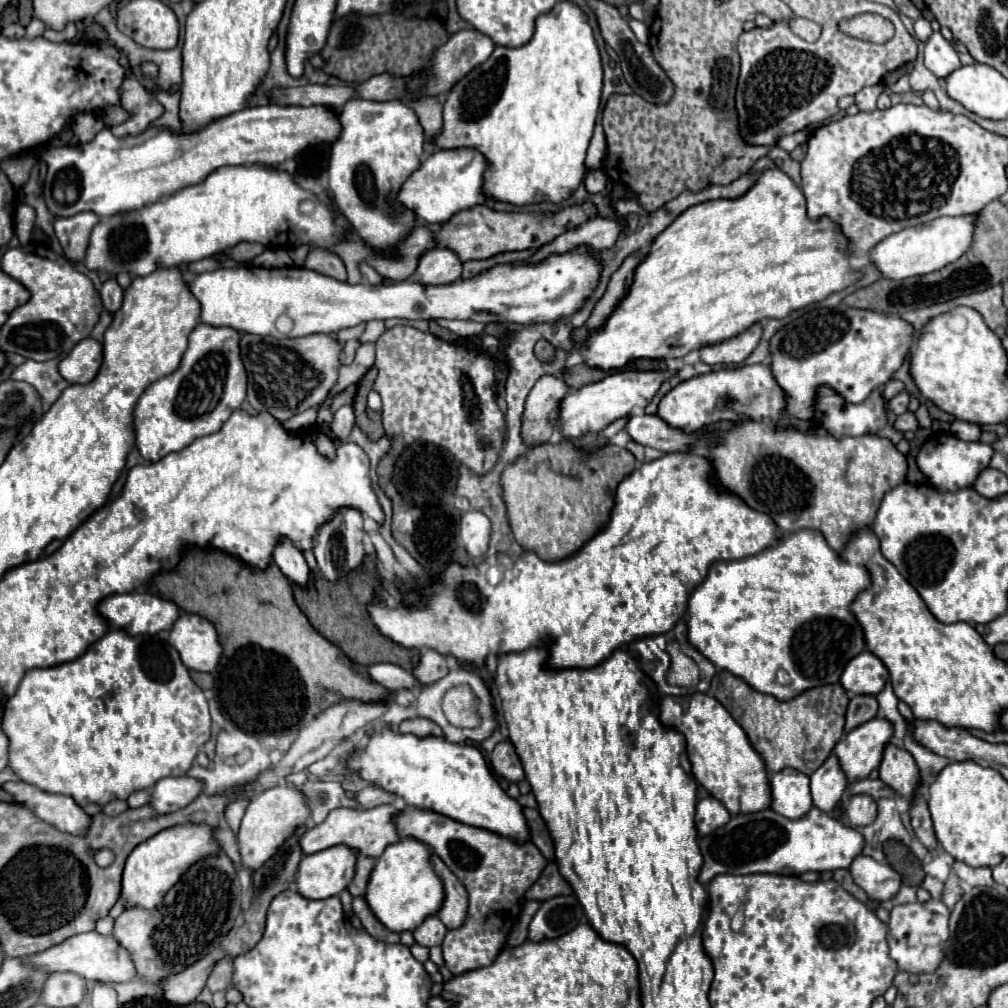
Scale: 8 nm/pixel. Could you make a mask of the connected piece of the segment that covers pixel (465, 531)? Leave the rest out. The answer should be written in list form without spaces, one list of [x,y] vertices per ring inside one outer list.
[[[466,512],[460,522],[460,534],[464,548],[472,558],[482,558],[488,552],[490,520],[482,512]]]

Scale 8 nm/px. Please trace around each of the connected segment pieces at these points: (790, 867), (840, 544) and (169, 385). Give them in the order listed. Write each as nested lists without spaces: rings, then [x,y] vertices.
[[[768,808],[756,814],[732,816],[728,824],[718,828],[710,836],[700,838],[700,852],[704,856],[704,864],[698,880],[706,886],[718,874],[772,872],[798,876],[808,870],[846,870],[850,868],[854,856],[862,854],[862,848],[864,840],[856,828],[844,826],[820,808],[812,808],[800,820],[784,818]]]
[[[770,420],[738,422],[734,430],[722,436],[718,446],[708,450],[708,458],[712,460],[716,480],[724,490],[730,490],[740,498],[744,498],[750,508],[772,516],[772,520],[782,532],[798,532],[802,528],[820,530],[836,552],[844,550],[846,542],[852,538],[852,522],[854,534],[858,530],[872,526],[874,516],[884,498],[884,492],[902,484],[908,472],[906,456],[898,452],[888,438],[872,434],[860,438],[846,436],[842,440],[836,440],[828,434],[826,436],[802,434],[794,428],[776,432],[776,426]]]
[[[200,322],[188,338],[188,350],[184,352],[178,370],[150,384],[140,396],[134,408],[134,422],[132,422],[136,448],[140,450],[142,458],[148,462],[158,462],[170,452],[180,452],[196,438],[218,432],[222,424],[230,418],[230,414],[240,408],[244,398],[246,398],[246,368],[240,356],[240,332],[234,328],[214,328],[210,324]]]

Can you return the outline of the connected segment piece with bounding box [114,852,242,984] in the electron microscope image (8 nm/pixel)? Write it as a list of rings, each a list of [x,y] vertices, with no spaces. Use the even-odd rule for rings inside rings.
[[[220,852],[218,856],[208,856],[196,862],[182,880],[164,896],[164,902],[152,910],[144,908],[126,908],[114,924],[116,940],[128,948],[138,976],[148,982],[158,982],[168,974],[178,974],[186,968],[186,952],[188,964],[194,964],[202,958],[202,948],[206,956],[212,952],[224,936],[240,924],[242,914],[242,890],[240,880],[236,876],[236,868],[232,860]],[[170,944],[172,944],[172,960],[170,960]]]

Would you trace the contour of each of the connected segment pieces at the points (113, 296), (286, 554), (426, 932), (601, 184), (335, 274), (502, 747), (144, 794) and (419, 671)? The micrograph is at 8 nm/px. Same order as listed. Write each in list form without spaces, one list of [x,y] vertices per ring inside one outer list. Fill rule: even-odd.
[[[108,278],[102,288],[100,288],[100,296],[102,296],[102,304],[108,312],[116,312],[120,306],[122,306],[122,296],[124,296],[124,290],[120,288],[120,284],[116,282],[116,278]]]
[[[282,538],[280,544],[274,548],[274,562],[278,564],[282,574],[292,584],[296,584],[300,588],[306,588],[308,578],[310,578],[308,564],[306,564],[302,552],[298,548],[294,548],[294,544],[288,538]]]
[[[428,916],[416,930],[414,930],[414,938],[420,946],[432,948],[432,946],[440,946],[444,936],[446,936],[448,928],[438,920],[438,916]]]
[[[598,168],[598,170],[590,170],[590,172],[586,174],[586,178],[584,178],[586,190],[588,190],[590,194],[604,190],[604,188],[606,188],[606,182],[608,182],[608,176],[606,176],[606,172],[604,172],[602,168]]]
[[[312,248],[308,258],[306,258],[306,264],[304,264],[308,270],[314,270],[314,272],[320,272],[324,276],[330,276],[330,278],[336,278],[340,282],[346,280],[346,266],[344,262],[332,254],[330,250],[322,250],[322,248]]]
[[[500,742],[490,754],[490,764],[508,782],[520,782],[524,780],[524,768],[520,764],[520,758],[516,754],[516,748],[512,742]]]
[[[138,790],[138,792],[134,792],[134,794],[128,798],[128,806],[130,806],[130,808],[140,808],[140,806],[148,804],[150,798],[152,798],[150,790]]]
[[[424,650],[420,664],[414,668],[414,676],[422,682],[422,684],[432,684],[436,680],[440,680],[442,676],[446,676],[450,670],[446,666],[446,656],[436,652],[436,650]]]

